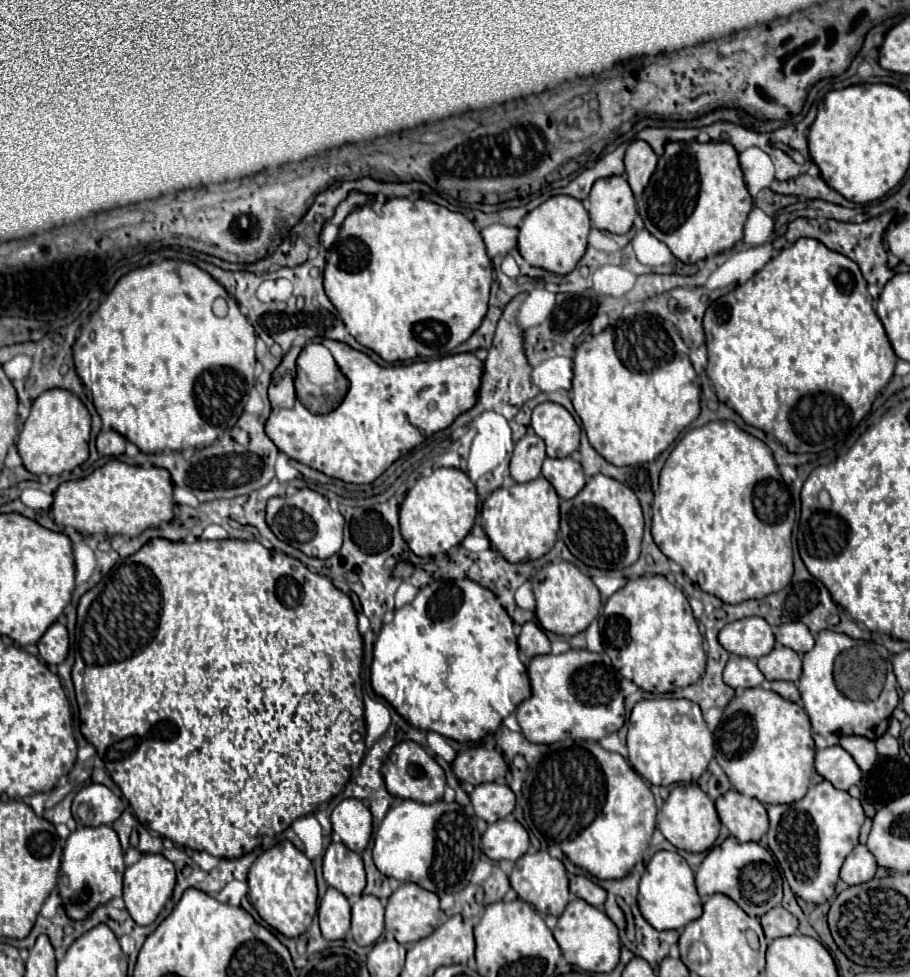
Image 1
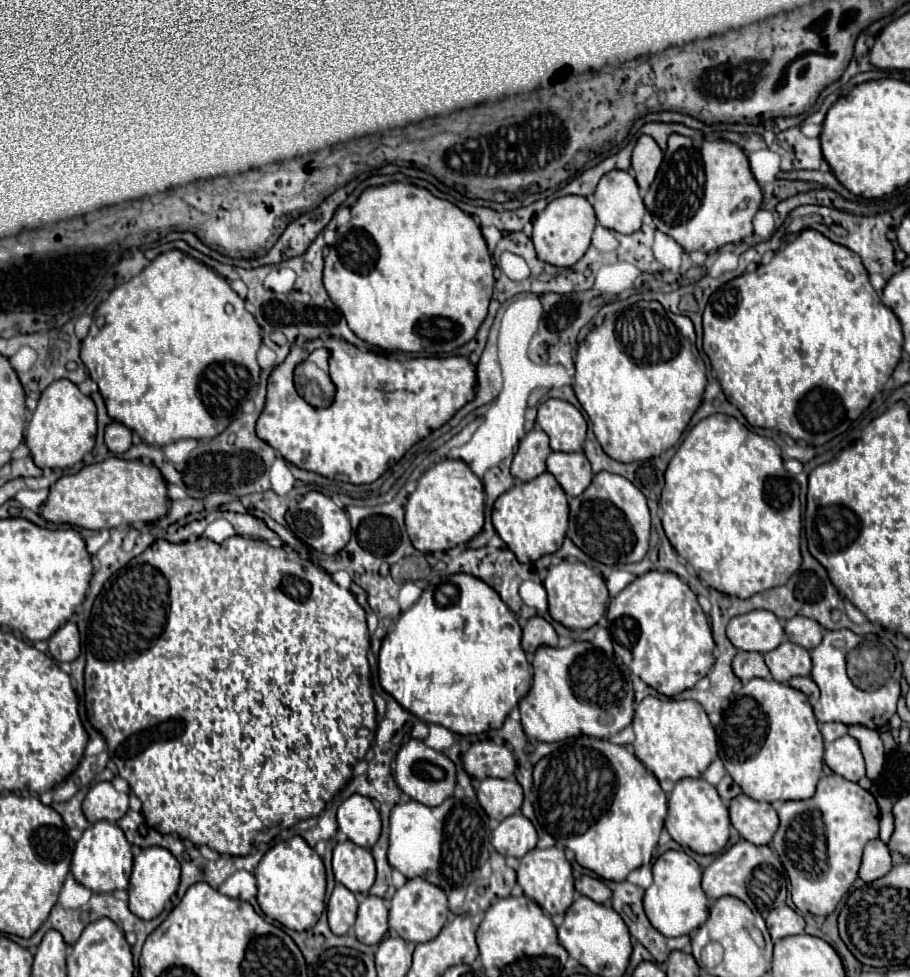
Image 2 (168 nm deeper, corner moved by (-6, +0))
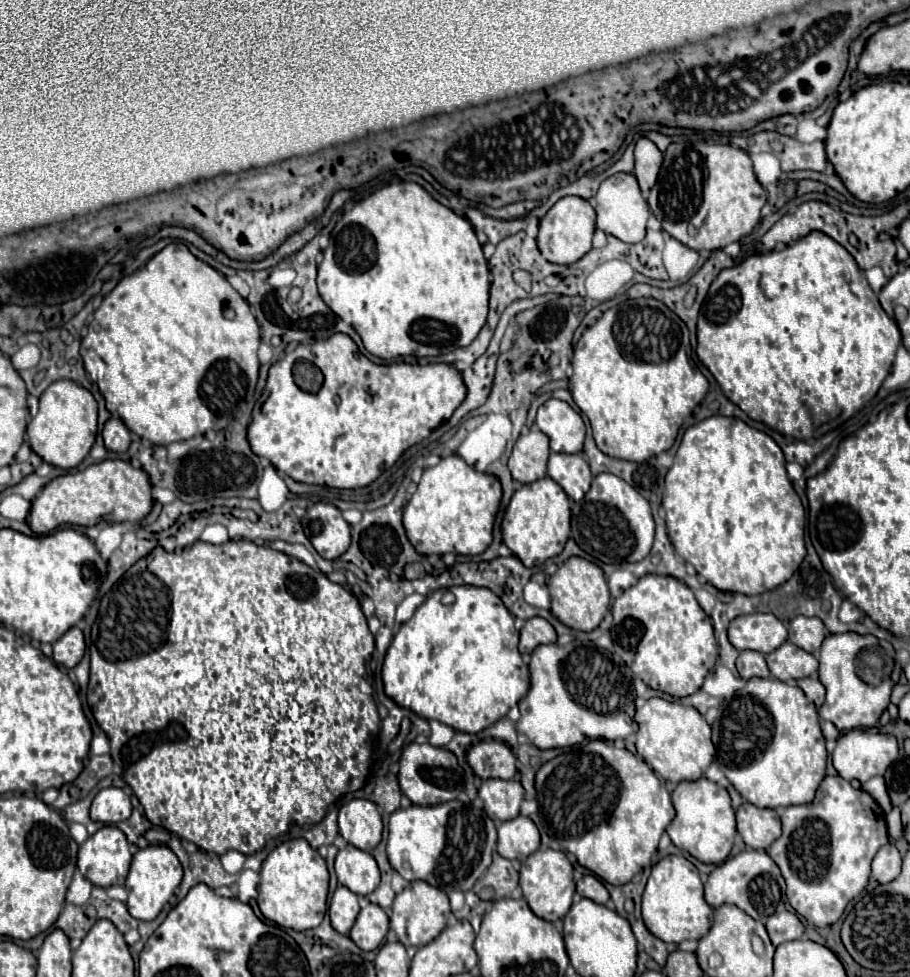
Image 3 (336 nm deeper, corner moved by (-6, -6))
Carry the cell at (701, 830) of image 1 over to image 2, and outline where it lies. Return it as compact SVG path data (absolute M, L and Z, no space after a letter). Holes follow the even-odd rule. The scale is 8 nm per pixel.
M705 779L677 781L675 789L669 795L667 807L669 807L669 813L665 819L665 827L667 827L669 835L681 847L689 847L695 853L711 855L711 853L719 853L727 845L729 829L731 829L727 805L721 801L717 789L713 785L709 785Z

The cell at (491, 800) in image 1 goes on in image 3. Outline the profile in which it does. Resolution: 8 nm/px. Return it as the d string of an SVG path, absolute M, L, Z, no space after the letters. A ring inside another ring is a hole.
M487 779L479 787L479 799L485 805L485 813L491 819L515 819L519 815L519 807L523 801L525 789L519 781L511 779Z

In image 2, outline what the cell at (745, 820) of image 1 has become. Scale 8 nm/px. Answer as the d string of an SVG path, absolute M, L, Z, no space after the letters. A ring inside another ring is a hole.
M743 793L731 799L729 817L739 835L753 845L767 845L779 827L779 819L771 803L755 801Z

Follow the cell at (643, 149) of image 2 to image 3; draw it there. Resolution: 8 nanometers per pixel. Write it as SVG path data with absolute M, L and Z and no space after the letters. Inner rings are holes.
M641 137L635 145L635 177L643 195L647 197L649 189L655 185L663 162L663 155L653 141Z

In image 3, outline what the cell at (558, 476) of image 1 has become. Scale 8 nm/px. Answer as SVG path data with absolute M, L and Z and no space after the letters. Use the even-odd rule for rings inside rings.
M551 453L547 473L565 489L565 493L573 501L581 501L593 481L587 461L583 459L583 455L577 455L577 453L575 455Z

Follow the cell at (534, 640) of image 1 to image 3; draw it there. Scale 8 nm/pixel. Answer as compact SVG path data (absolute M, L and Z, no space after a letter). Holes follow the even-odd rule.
M531 617L527 619L527 623L521 629L521 641L519 641L519 651L523 655L531 653L537 645L543 643L555 643L557 635L555 629L551 627L549 621L545 621L543 617Z

